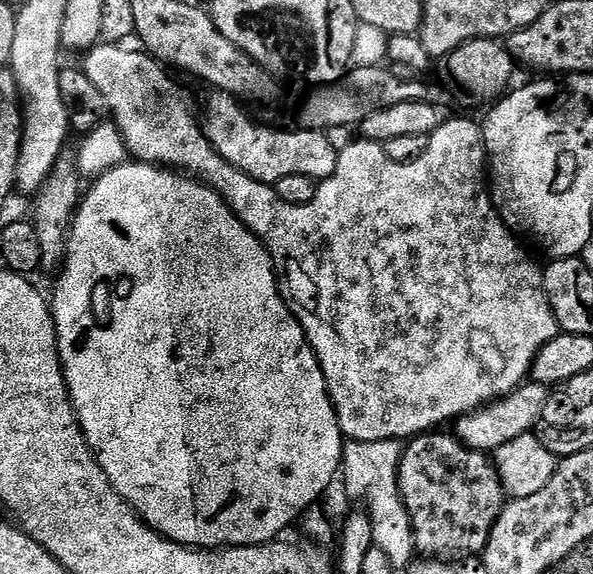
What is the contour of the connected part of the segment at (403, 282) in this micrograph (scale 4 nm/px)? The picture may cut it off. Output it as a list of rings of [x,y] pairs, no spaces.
[[[102,42],[97,46],[89,49],[85,53],[84,59],[86,59],[86,64],[84,63],[84,71],[86,77],[92,82],[92,86],[96,86],[96,90],[100,90],[100,94],[104,98],[107,109],[112,113],[112,120],[118,124],[122,131],[123,138],[126,140],[126,151],[135,161],[141,162],[143,164],[157,164],[159,166],[178,166],[174,164],[183,164],[186,169],[189,170],[197,179],[201,180],[204,184],[209,184],[214,191],[221,194],[222,199],[226,201],[231,210],[237,214],[240,219],[243,220],[245,224],[252,229],[255,234],[258,235],[258,239],[261,240],[263,246],[268,250],[268,254],[272,258],[274,263],[274,270],[278,274],[278,279],[280,281],[280,287],[282,290],[282,295],[286,298],[286,304],[292,310],[292,314],[300,322],[300,326],[304,330],[304,334],[308,338],[308,342],[312,347],[314,347],[314,353],[316,358],[320,362],[320,366],[324,370],[324,382],[328,386],[328,394],[330,395],[330,401],[334,407],[335,414],[338,415],[338,425],[342,431],[343,437],[347,441],[359,440],[360,442],[380,442],[381,440],[401,440],[403,442],[409,441],[415,436],[421,436],[423,434],[429,433],[431,430],[437,429],[442,426],[445,420],[450,420],[450,422],[457,421],[460,416],[468,416],[470,413],[474,412],[477,408],[485,408],[487,404],[493,402],[493,400],[499,399],[501,397],[507,396],[510,392],[515,392],[516,389],[522,387],[524,381],[530,375],[530,367],[534,365],[534,359],[540,354],[540,350],[544,346],[548,346],[548,342],[552,342],[554,338],[560,335],[560,329],[558,326],[558,320],[554,317],[554,311],[552,306],[548,302],[546,297],[546,278],[544,275],[543,265],[537,264],[528,253],[522,249],[523,241],[519,239],[513,228],[510,228],[502,220],[501,216],[498,214],[498,209],[494,207],[494,197],[492,195],[491,189],[488,187],[488,157],[486,154],[486,140],[482,136],[482,128],[479,125],[474,125],[470,120],[450,120],[447,119],[443,124],[440,125],[437,130],[435,130],[434,135],[430,137],[430,145],[428,150],[424,154],[420,154],[420,158],[416,162],[408,162],[407,164],[401,164],[400,162],[392,162],[392,158],[388,158],[385,147],[381,143],[375,142],[373,140],[367,140],[365,138],[358,138],[355,144],[350,144],[347,148],[343,147],[338,153],[338,165],[336,170],[332,175],[330,175],[327,180],[321,181],[318,185],[318,193],[316,198],[312,198],[312,202],[308,202],[304,206],[292,206],[288,202],[284,202],[284,198],[280,198],[277,187],[260,182],[256,178],[252,178],[244,170],[240,170],[236,166],[232,166],[232,162],[228,162],[222,157],[218,152],[217,147],[212,143],[208,137],[202,133],[202,128],[198,125],[198,120],[196,117],[190,113],[190,108],[173,92],[174,84],[170,80],[166,80],[167,73],[164,71],[163,65],[159,64],[153,56],[147,54],[145,51],[137,50],[138,52],[133,52],[132,49],[126,48],[130,46],[119,46],[114,42]]]

